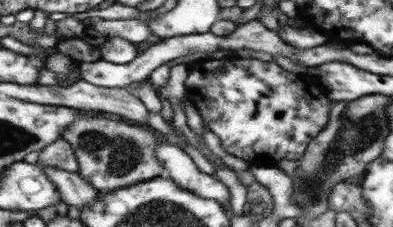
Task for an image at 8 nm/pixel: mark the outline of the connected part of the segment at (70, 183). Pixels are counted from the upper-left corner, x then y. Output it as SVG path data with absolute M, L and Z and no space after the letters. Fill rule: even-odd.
M42 164L42 166L47 175L62 191L63 200L66 203L84 210L93 206L101 198L102 191L89 180L86 180L79 172L70 172L55 166L47 166L47 164Z

